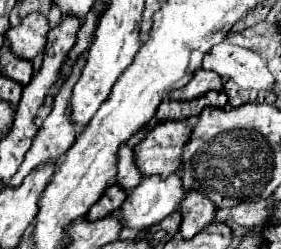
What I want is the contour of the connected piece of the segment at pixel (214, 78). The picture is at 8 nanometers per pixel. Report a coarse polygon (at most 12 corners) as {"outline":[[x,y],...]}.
{"outline":[[197,70],[193,80],[169,94],[171,100],[193,100],[209,90],[223,90],[221,76]]}

